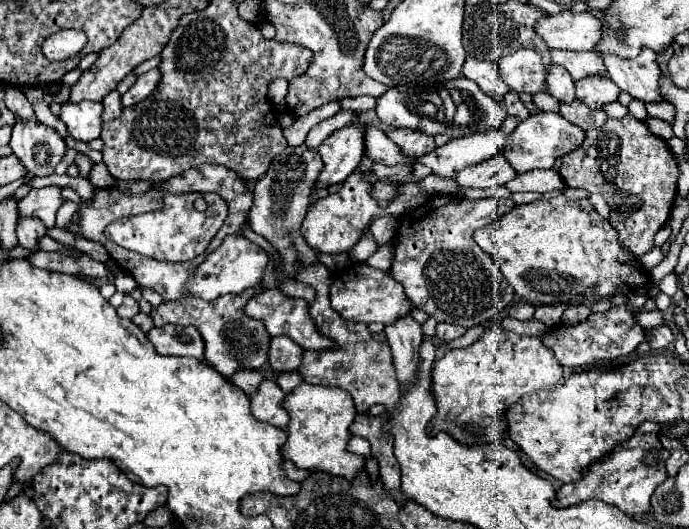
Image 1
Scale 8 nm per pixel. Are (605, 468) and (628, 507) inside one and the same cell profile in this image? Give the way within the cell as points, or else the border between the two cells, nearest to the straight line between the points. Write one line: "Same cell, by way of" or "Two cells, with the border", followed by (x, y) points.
Same cell, by way of (609, 492), (625, 505)

